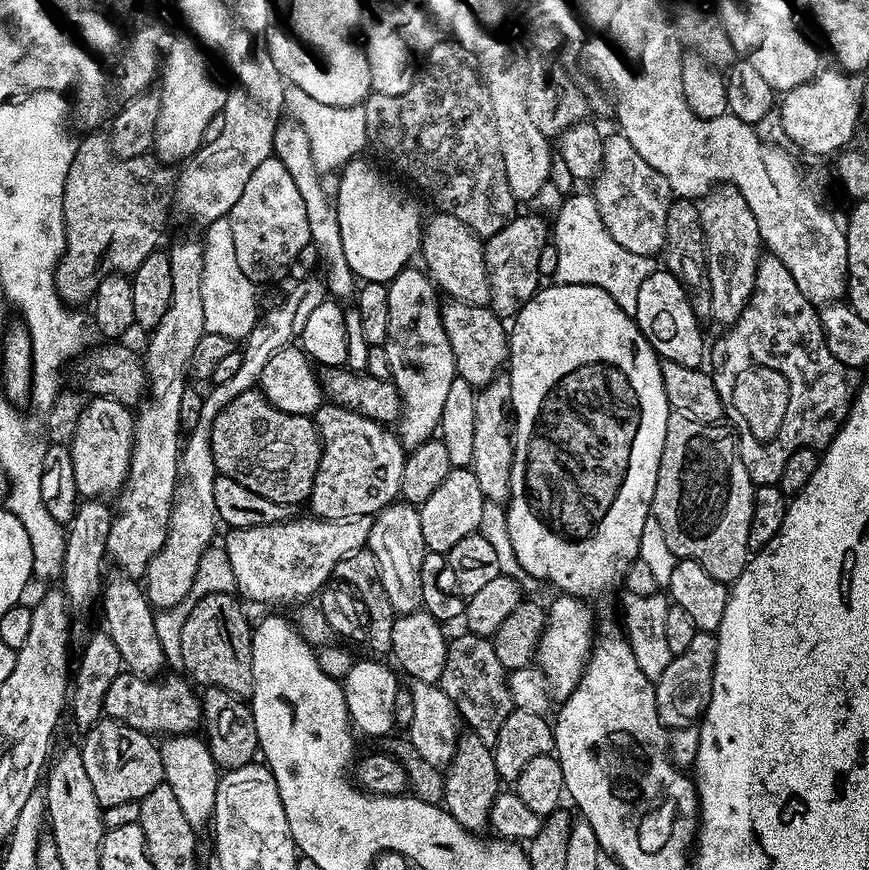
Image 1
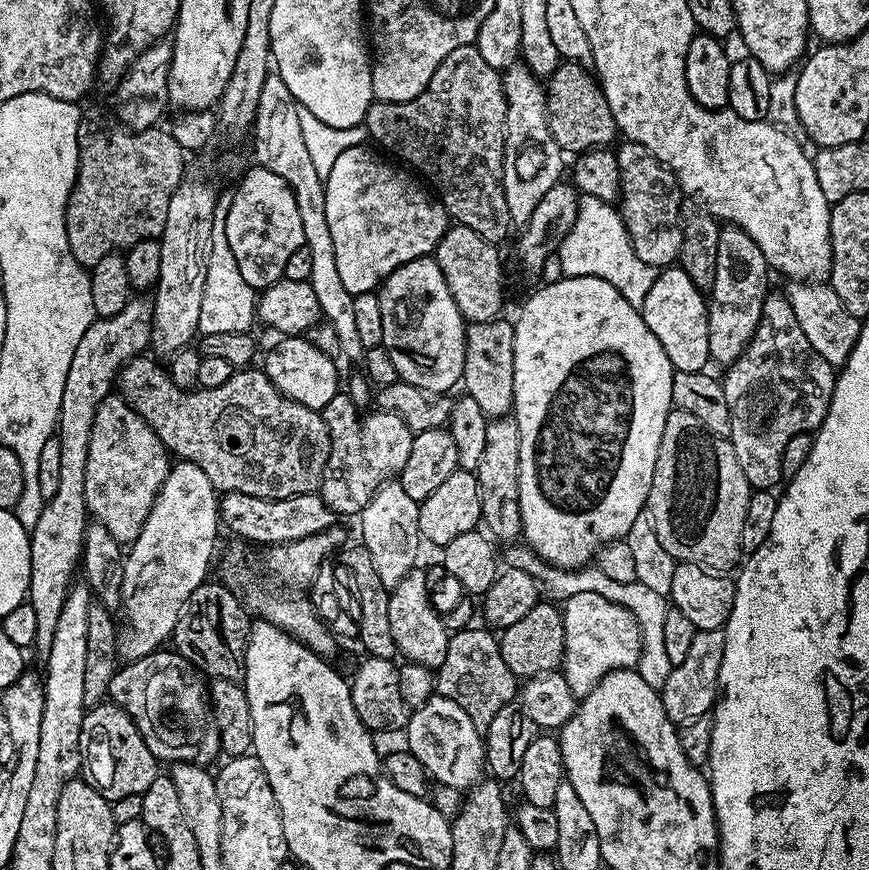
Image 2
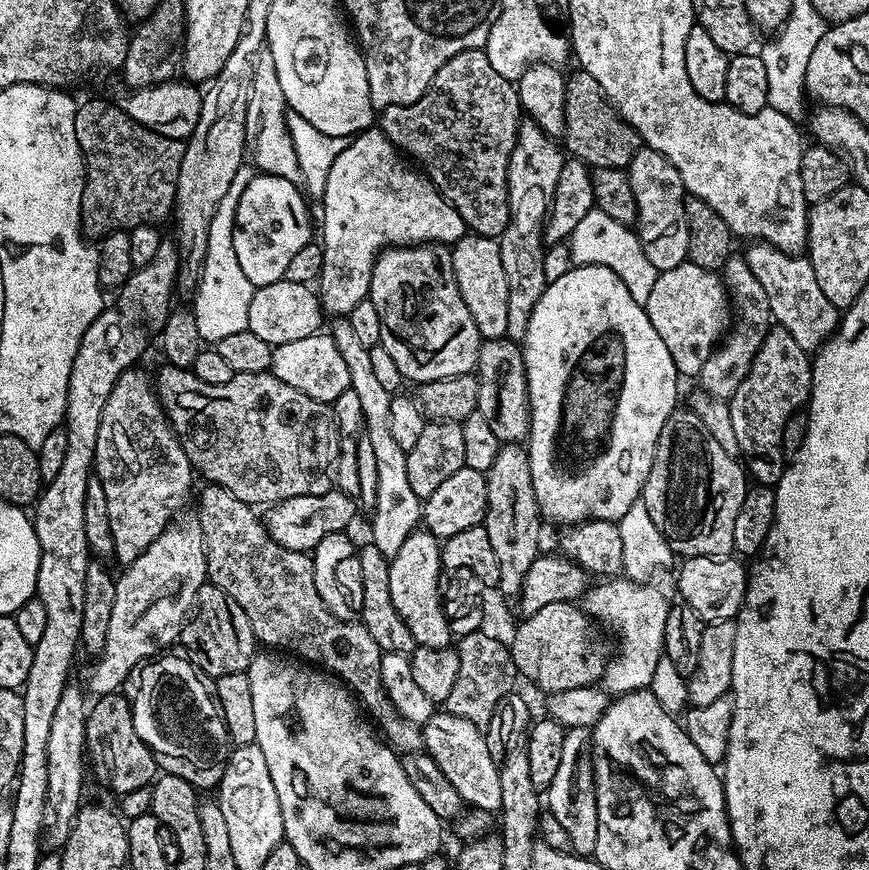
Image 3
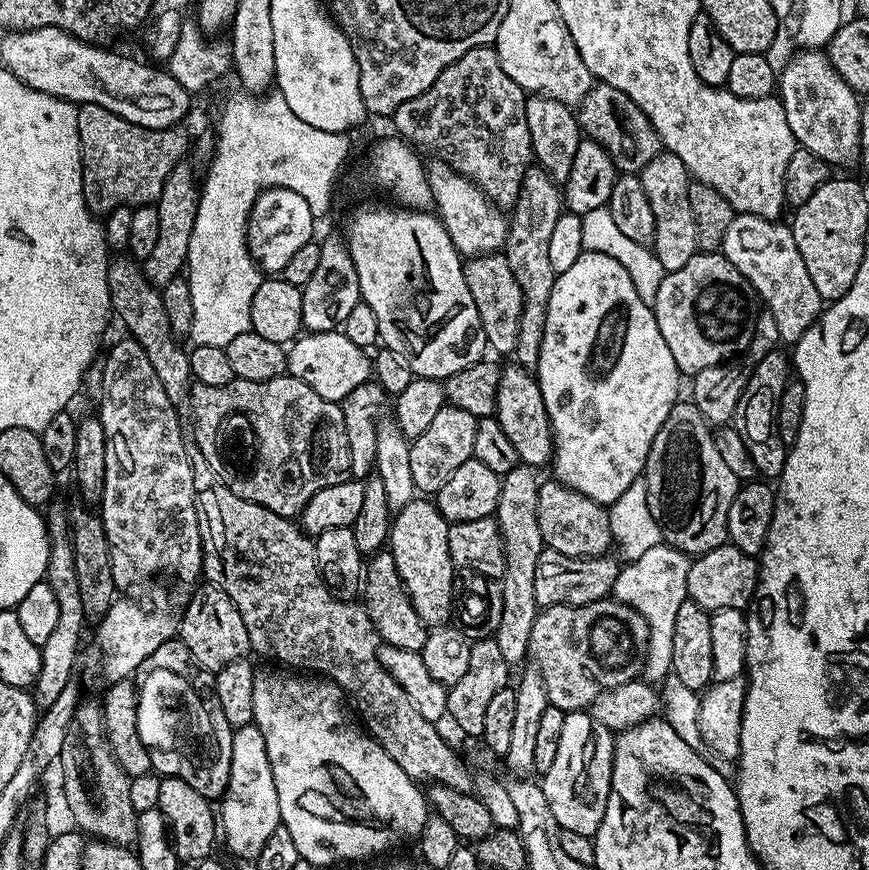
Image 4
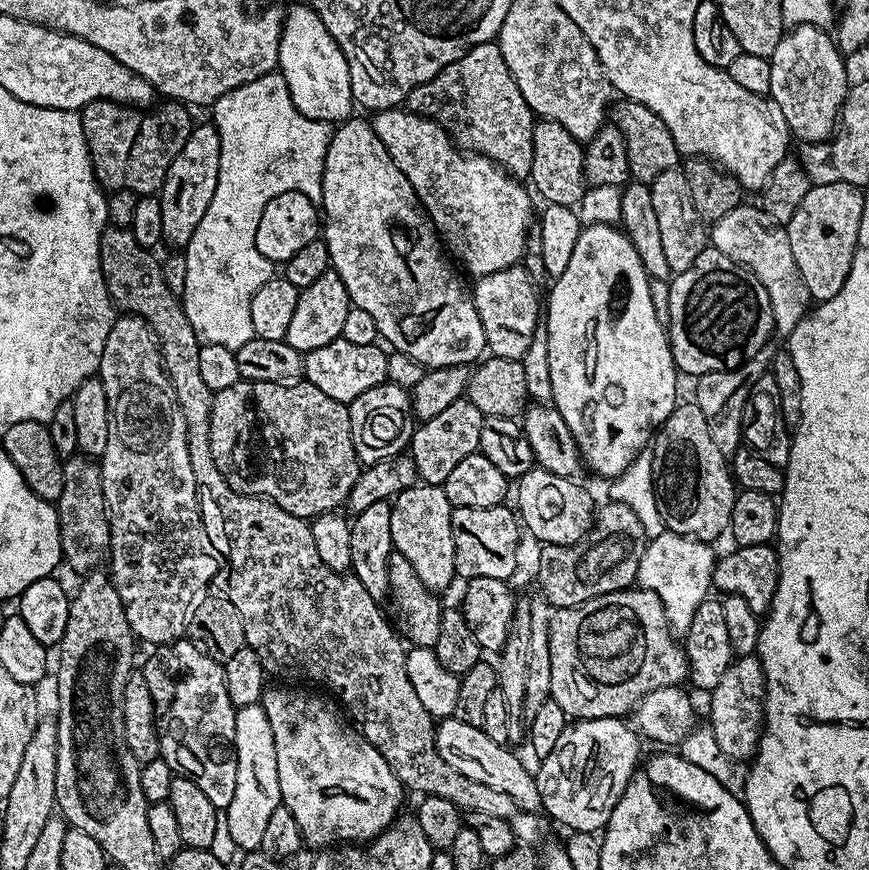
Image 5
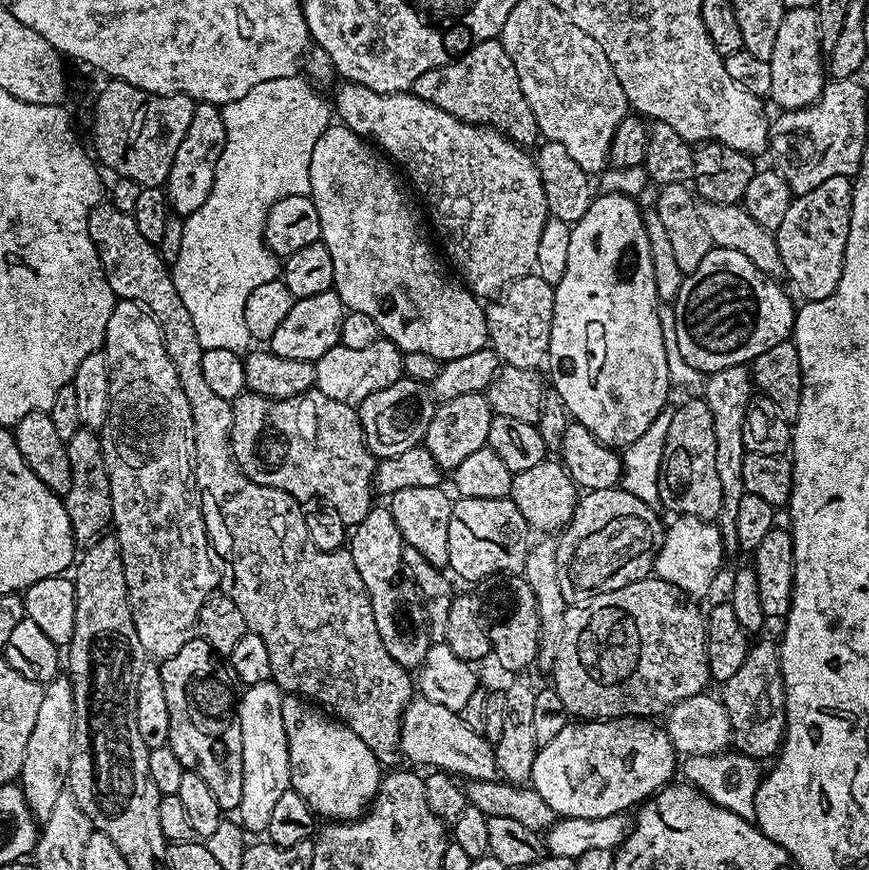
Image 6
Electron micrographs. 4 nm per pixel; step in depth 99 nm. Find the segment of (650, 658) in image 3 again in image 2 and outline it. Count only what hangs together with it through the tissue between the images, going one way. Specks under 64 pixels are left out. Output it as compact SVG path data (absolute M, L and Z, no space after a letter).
M574 594L574 598L563 601L564 658L562 671L570 690L577 698L588 696L598 686L607 672L618 668L635 669L640 662L640 627L638 622L622 606L602 598L602 594Z

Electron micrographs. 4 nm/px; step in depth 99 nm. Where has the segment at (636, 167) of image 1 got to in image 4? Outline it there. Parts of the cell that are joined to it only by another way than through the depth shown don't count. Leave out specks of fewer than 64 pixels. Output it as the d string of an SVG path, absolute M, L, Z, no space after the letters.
M663 150L651 158L638 175L643 189L646 190L646 198L650 198L650 210L654 210L654 238L650 247L664 267L665 273L682 270L682 266L686 266L686 262L690 262L690 258L698 251L694 214L690 210L688 197L688 168L682 158Z

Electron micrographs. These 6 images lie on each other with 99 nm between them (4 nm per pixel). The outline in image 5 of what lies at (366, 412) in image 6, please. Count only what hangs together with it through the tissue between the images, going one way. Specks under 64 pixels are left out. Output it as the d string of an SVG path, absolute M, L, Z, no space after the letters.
M382 383L366 390L366 394L358 394L358 398L347 401L350 414L350 433L353 434L354 450L361 465L391 460L403 453L411 445L412 434L418 427L418 419L412 410L412 398L409 389L397 384Z

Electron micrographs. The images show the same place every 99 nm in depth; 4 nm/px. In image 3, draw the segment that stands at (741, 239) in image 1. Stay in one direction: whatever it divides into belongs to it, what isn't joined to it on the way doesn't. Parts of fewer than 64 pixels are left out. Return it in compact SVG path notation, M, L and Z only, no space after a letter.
M733 254L728 257L722 269L722 279L724 287L728 290L730 307L734 313L734 325L725 337L724 343L717 345L705 365L702 366L698 382L701 382L699 385L703 391L728 400L736 392L742 378L749 372L766 334L774 326L774 321L770 302L766 298L766 290L762 290L762 282L754 278L743 255Z

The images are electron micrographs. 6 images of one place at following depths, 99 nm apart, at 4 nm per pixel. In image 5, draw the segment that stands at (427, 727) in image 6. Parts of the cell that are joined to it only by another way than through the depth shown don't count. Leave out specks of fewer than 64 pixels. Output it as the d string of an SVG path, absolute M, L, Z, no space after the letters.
M444 718L435 725L436 749L442 754L442 762L454 766L458 774L466 774L466 778L474 778L474 782L482 782L482 786L494 786L494 790L502 790L502 794L510 794L514 798L517 809L521 812L541 811L542 805L535 775L511 752L508 744L499 744L486 738L483 728L470 726L470 722L462 722L455 718Z

